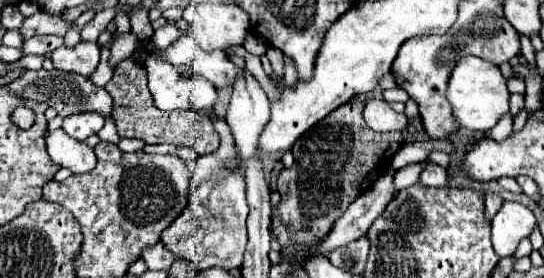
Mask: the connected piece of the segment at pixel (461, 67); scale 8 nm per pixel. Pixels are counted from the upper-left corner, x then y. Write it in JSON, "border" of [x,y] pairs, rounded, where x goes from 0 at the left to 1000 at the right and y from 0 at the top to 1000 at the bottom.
{"border":[[[849,205],[827,263],[820,313],[820,356],[831,378],[831,414],[842,457],[890,478],[901,471],[915,442],[915,428],[934,406],[934,342],[938,335],[930,313],[930,284],[923,277],[919,248],[882,205]]]}

